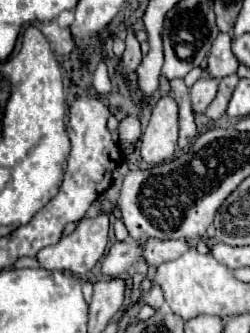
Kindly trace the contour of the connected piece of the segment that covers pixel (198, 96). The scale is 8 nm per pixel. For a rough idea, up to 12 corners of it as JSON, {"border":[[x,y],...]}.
{"border":[[198,79],[190,89],[192,111],[204,113],[218,91],[216,79]]}

